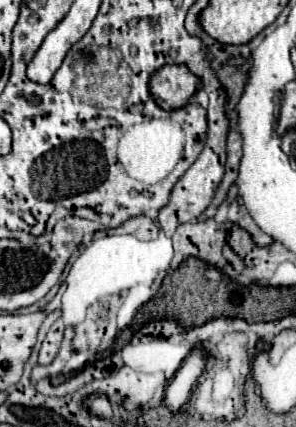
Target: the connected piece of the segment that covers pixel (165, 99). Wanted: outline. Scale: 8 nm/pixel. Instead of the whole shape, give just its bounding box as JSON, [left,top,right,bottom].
[149,65,199,111]

